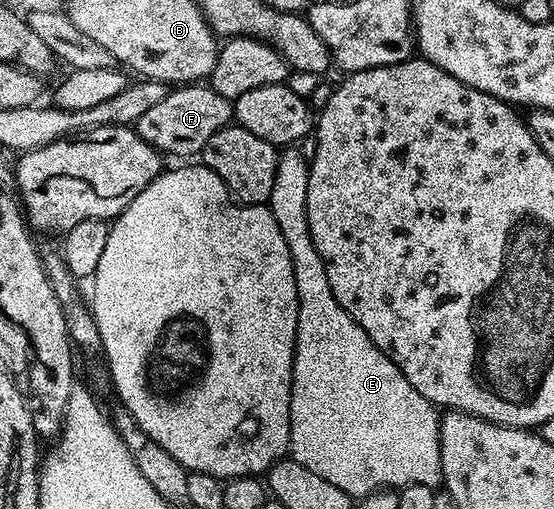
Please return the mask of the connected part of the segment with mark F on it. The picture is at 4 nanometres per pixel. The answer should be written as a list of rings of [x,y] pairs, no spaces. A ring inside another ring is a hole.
[[[177,86],[169,90],[161,102],[139,117],[135,130],[141,135],[143,142],[147,142],[166,157],[196,157],[203,150],[207,138],[226,127],[234,116],[234,105],[213,91],[212,87]]]

